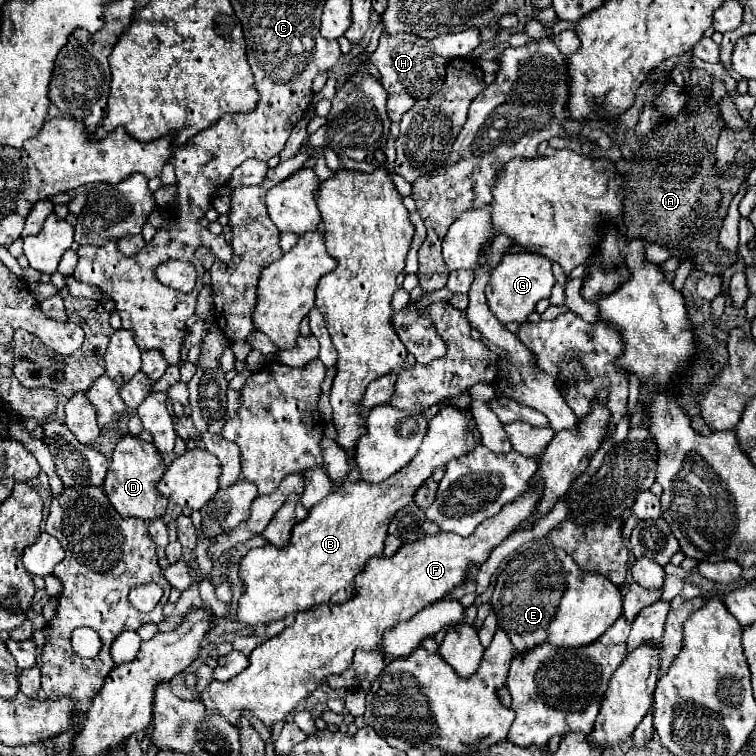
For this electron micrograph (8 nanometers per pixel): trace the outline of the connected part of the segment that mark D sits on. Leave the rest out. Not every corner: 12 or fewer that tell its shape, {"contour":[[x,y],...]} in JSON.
{"contour":[[123,435],[103,491],[121,517],[155,521],[165,463],[153,443]]}

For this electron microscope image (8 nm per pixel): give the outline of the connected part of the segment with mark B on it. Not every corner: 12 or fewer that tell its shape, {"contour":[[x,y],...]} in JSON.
{"contour":[[443,407],[407,469],[345,481],[287,547],[239,561],[237,621],[345,603],[395,511],[471,451],[469,411]]}

